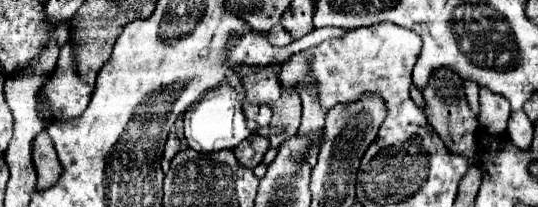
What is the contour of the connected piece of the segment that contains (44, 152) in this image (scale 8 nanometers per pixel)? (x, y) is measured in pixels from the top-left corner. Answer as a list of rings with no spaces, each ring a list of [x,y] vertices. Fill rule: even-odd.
[[[46,130],[40,132],[32,142],[32,160],[34,160],[36,174],[38,174],[40,190],[44,190],[44,186],[50,186],[52,182],[56,182],[56,178],[60,176],[60,162],[56,158],[54,142],[46,134]]]

